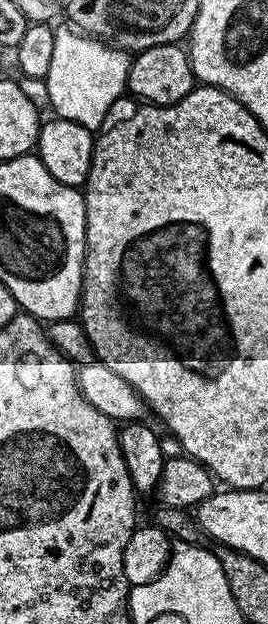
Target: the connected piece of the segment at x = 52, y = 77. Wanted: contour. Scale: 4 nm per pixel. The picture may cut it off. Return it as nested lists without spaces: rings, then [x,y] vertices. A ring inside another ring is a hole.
[[[74,27],[55,28],[53,62],[46,78],[48,102],[61,120],[77,122],[92,130],[103,127],[107,112],[127,92],[127,75],[131,60],[126,51],[108,46],[104,41],[86,35]]]

